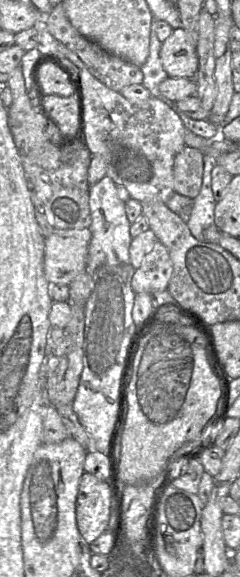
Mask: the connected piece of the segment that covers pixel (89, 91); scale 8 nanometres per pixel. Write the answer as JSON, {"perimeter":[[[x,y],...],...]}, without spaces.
{"perimeter":[[[45,16],[33,27],[38,31],[40,54],[50,54],[64,61],[79,73],[82,80],[86,144],[92,155],[100,155],[106,164],[106,175],[115,184],[127,189],[130,197],[139,201],[159,201],[164,204],[174,193],[173,164],[175,156],[185,147],[186,129],[167,103],[151,96],[143,102],[131,102],[120,92],[108,88],[93,76],[82,60],[48,31]]]}

